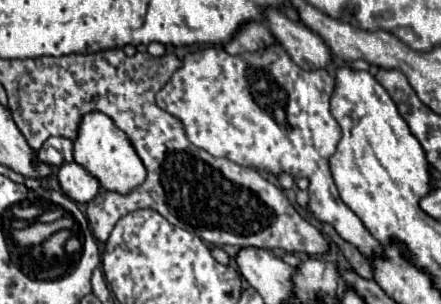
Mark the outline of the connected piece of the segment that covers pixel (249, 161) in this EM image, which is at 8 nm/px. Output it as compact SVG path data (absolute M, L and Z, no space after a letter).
M274 43L270 47L258 51L244 51L240 55L228 55L222 47L208 47L196 53L188 53L184 57L182 69L176 71L176 75L172 75L172 79L158 91L156 105L182 121L188 139L196 147L202 147L216 157L226 157L246 167L266 169L274 175L286 171L296 179L308 177L310 215L322 223L330 223L338 231L338 235L348 243L356 245L362 255L374 257L380 255L382 245L368 233L362 221L342 203L334 179L328 171L328 157L336 151L336 145L340 141L340 127L336 127L336 121L332 119L328 107L330 95L332 77L326 69L304 71L288 57L288 53L280 45Z

